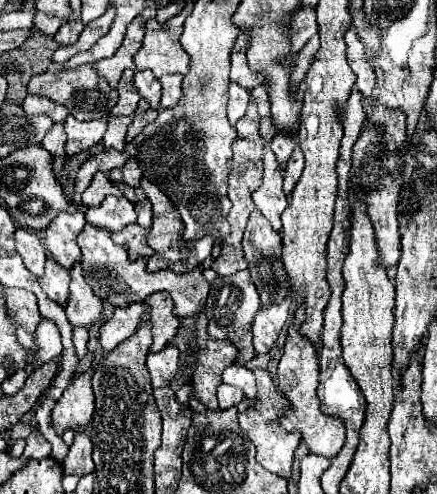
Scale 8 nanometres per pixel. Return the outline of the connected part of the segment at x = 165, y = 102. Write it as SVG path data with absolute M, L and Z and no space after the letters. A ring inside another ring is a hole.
M163 75L159 81L163 85L161 107L173 107L181 99L181 75Z

